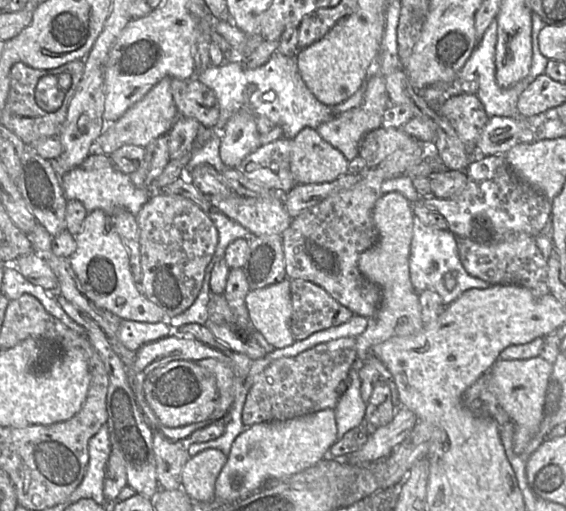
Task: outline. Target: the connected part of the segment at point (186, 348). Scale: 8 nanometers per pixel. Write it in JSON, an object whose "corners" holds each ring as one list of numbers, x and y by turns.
{"corners":[[174,331,168,336,142,345,136,351,134,362,127,369,129,382,134,391,139,408,146,422,151,426,152,429,162,427,162,425,156,418,145,398,143,384,147,375,155,368,165,365,166,363,173,360,197,361,205,358,214,358,220,362,231,364,230,359,225,356,220,350,205,345,204,343,198,341,193,337,176,334,174,333]]}

